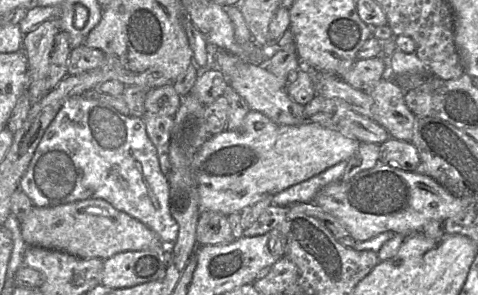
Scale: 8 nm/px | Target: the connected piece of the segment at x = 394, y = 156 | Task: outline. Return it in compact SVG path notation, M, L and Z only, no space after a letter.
M389 138L380 144L381 159L386 164L409 172L414 172L420 165L420 157L411 142Z

